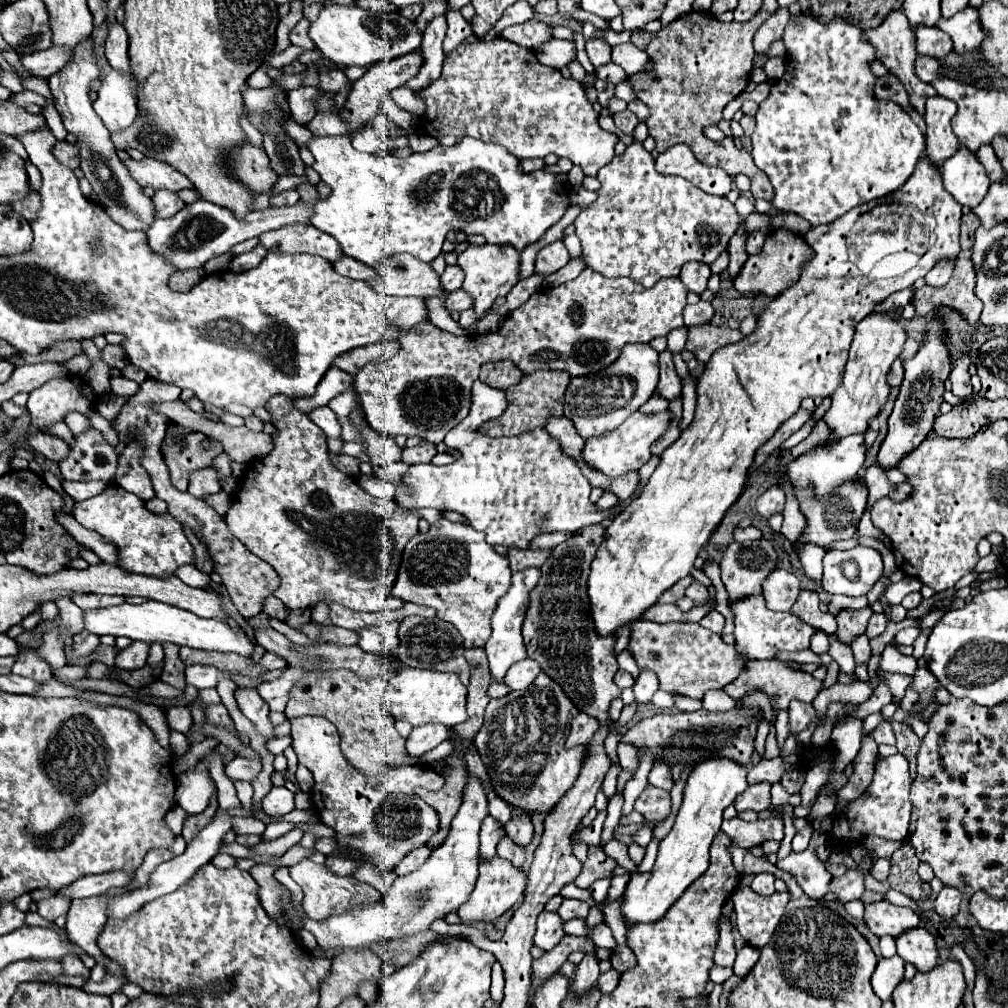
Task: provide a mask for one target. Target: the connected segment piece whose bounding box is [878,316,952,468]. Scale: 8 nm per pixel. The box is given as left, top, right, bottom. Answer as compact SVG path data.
M940 316L932 318L926 324L926 338L920 350L914 354L914 358L904 360L904 380L900 386L900 394L896 398L894 410L888 418L888 436L880 446L878 452L878 464L882 468L892 468L902 454L908 454L926 438L926 434L932 432L932 424L936 418L936 412L942 402L944 394L944 382L952 370L952 354L950 354L950 336L946 332L946 324Z

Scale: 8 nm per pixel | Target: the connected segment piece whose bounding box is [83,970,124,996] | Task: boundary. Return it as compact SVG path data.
M106 970L106 978L104 978L104 982L95 983L89 979L84 985L83 990L86 990L88 993L112 996L112 994L118 992L122 986L124 986L124 980L122 980L120 976L114 976L112 972Z

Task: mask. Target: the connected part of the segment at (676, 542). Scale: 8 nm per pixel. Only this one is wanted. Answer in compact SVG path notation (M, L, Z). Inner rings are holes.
M922 156L916 164L914 174L910 176L910 182L906 182L906 186L898 190L898 198L909 204L910 210L918 210L913 206L920 206L918 214L922 214L922 246L926 246L926 250L930 249L928 252L922 250L922 254L914 254L914 250L910 250L910 254L906 254L906 258L902 260L886 260L886 266L894 268L880 268L876 276L886 278L874 278L870 274L862 274L862 270L858 270L858 266L850 262L846 246L846 234L850 232L862 210L870 210L870 202L856 206L854 210L846 212L842 218L830 224L812 226L804 234L804 238L812 246L814 256L804 262L798 282L766 306L766 310L756 320L756 330L750 336L736 344L722 346L722 350L716 350L712 354L710 362L704 366L704 372L696 382L694 420L688 424L686 430L682 430L680 438L662 452L660 464L650 476L648 484L642 488L640 496L632 500L610 522L610 526L604 532L604 542L600 544L598 554L592 562L592 572L588 578L588 596L592 604L594 622L600 634L612 634L622 624L640 618L642 612L646 612L646 608L658 602L658 596L664 590L668 590L680 578L690 574L700 548L708 542L714 528L722 522L726 510L738 500L746 484L748 468L754 462L756 450L770 436L774 436L774 432L782 422L786 422L786 418L798 412L802 398L826 398L840 386L844 366L848 360L848 346L852 342L856 324L862 318L866 318L890 294L902 288L910 288L918 278L924 278L926 272L934 266L934 262L938 262L938 258L958 258L962 206L954 200L952 194L944 190L940 168L934 166L926 156ZM928 212L936 220L930 220Z

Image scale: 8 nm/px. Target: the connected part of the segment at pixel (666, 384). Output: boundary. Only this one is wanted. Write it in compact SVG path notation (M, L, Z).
M668 350L660 354L660 380L658 380L658 386L656 386L654 394L668 400L668 402L682 396L682 382L676 376L672 354Z

